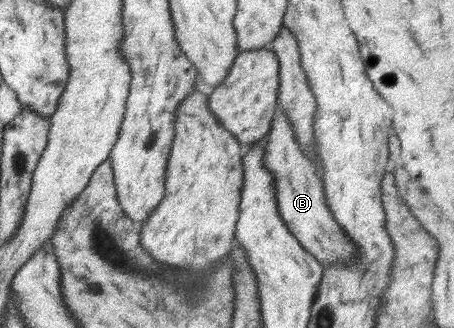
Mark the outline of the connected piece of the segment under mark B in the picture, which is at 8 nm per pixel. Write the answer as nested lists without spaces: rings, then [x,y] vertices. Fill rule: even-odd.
[[[282,113],[283,116],[271,124],[272,128],[268,142],[264,144],[264,160],[262,160],[264,167],[274,173],[276,203],[280,217],[291,234],[302,244],[302,248],[312,254],[321,265],[350,262],[354,256],[358,256],[358,247],[332,216],[325,199],[323,180],[318,166],[312,160],[308,160],[308,156],[304,156],[286,114]]]

